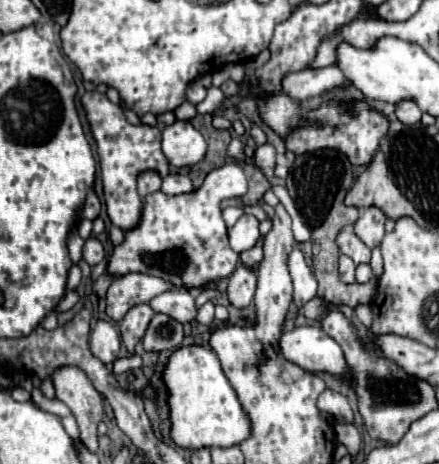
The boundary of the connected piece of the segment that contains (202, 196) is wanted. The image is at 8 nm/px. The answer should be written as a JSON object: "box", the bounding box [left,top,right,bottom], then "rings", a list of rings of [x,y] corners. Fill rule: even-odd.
{"box":[108,163,248,289],"rings":[[[226,163],[206,175],[200,189],[190,193],[168,197],[162,191],[144,197],[142,217],[134,229],[124,231],[124,241],[114,247],[108,259],[108,275],[121,276],[127,273],[144,273],[160,277],[174,285],[174,289],[202,289],[208,283],[218,283],[232,275],[239,254],[228,245],[228,230],[220,203],[228,197],[240,197],[246,193],[248,181],[238,163]],[[164,257],[185,257],[185,261],[154,261]]]}

